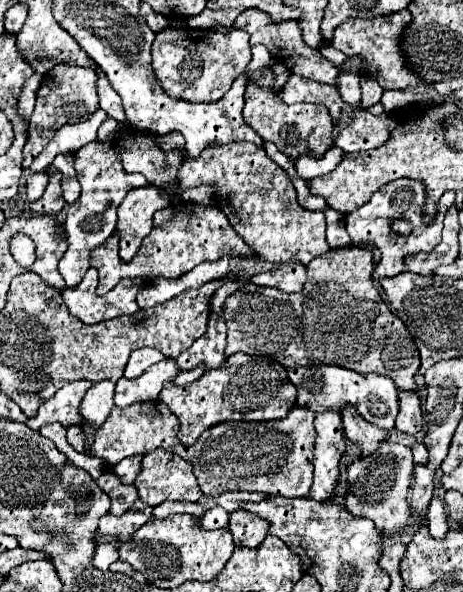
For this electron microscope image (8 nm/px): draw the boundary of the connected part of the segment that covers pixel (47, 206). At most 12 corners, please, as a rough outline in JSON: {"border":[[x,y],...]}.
{"border":[[49,172],[48,187],[29,205],[33,213],[55,216],[64,206],[61,172]]}

